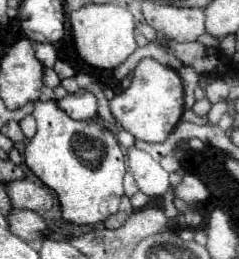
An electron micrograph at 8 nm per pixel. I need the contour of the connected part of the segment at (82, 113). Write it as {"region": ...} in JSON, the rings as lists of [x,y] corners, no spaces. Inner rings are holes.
{"region":[[[81,89],[77,93],[67,95],[65,99],[59,101],[59,107],[65,109],[67,115],[73,117],[73,119],[93,119],[93,117],[97,117],[97,99],[87,89]]]}

